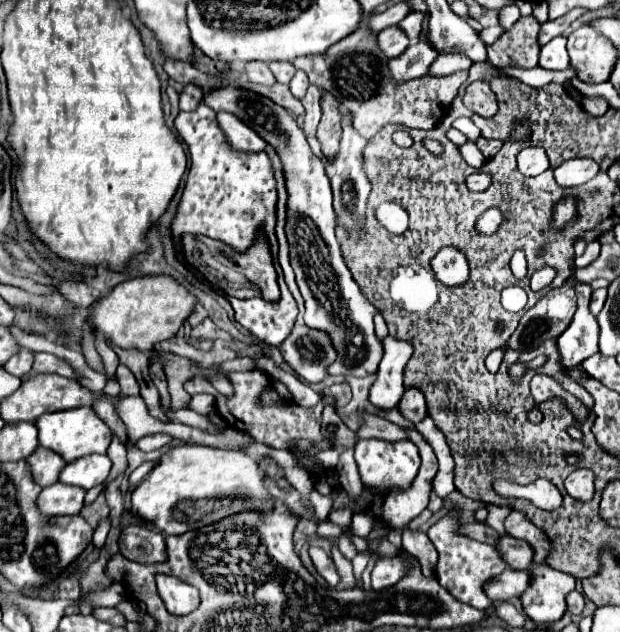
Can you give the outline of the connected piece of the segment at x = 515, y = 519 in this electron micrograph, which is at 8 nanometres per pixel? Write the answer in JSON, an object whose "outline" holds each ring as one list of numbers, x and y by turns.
{"outline":[[510,512,504,526,506,526,506,532,510,536,530,542,532,548,534,548,536,564,546,566,546,560,548,560,548,536,544,536,544,532,540,532,540,528,536,528,532,524,532,520,528,520,524,516,524,512]]}

